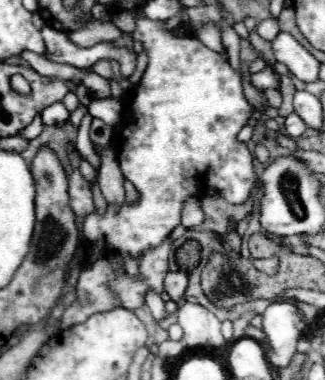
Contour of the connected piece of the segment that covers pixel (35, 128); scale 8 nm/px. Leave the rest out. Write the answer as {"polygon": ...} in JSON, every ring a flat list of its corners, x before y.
{"polygon":[[40,114,32,120,32,124,30,126,26,126,24,130,22,130,22,136,24,138,28,138,28,140,32,140,32,138,36,138,40,132,42,132,42,128,44,128,44,124,42,124,42,120,40,120]]}

